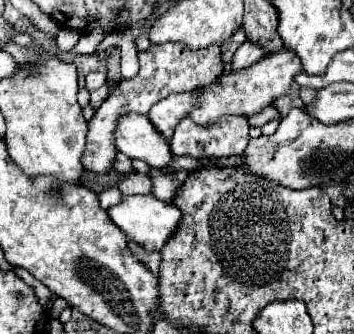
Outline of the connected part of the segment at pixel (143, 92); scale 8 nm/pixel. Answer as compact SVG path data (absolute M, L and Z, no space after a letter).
M163 43L151 45L147 51L139 53L139 73L129 81L119 81L117 89L103 101L103 105L95 111L93 121L89 121L87 147L83 153L83 167L93 173L109 173L115 167L117 147L115 147L115 127L123 115L147 115L147 111L161 99L171 93L191 91L203 85L211 85L223 71L221 49L209 47L197 53L187 51L181 43Z

